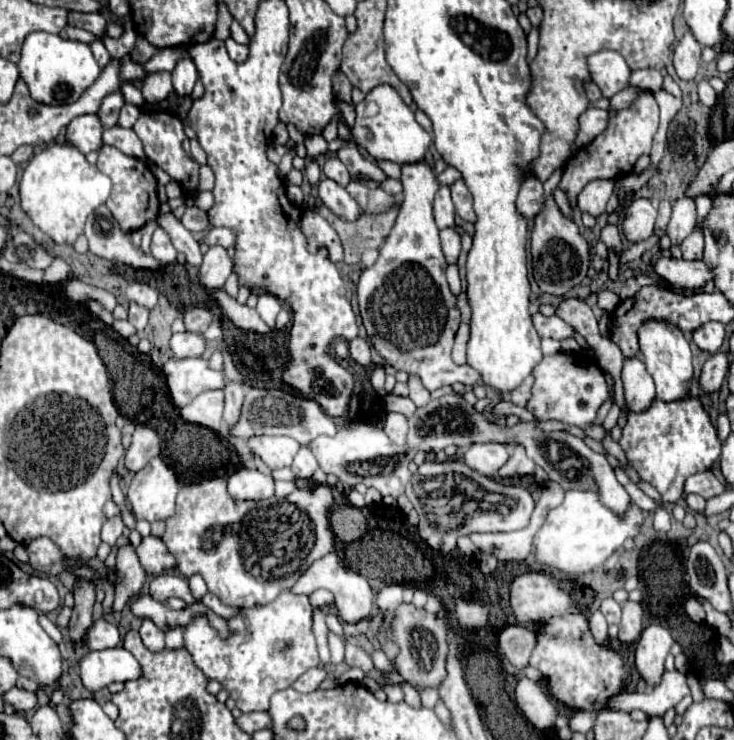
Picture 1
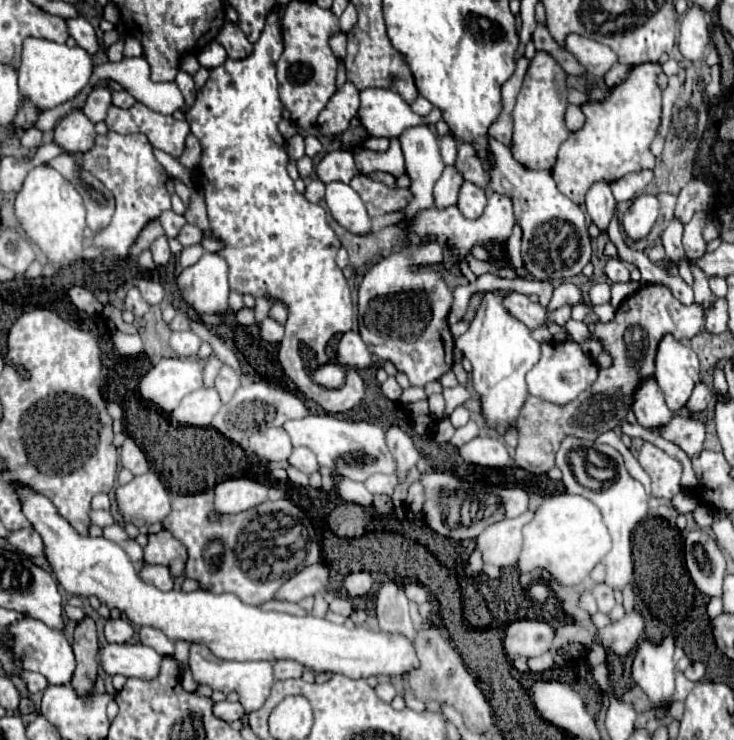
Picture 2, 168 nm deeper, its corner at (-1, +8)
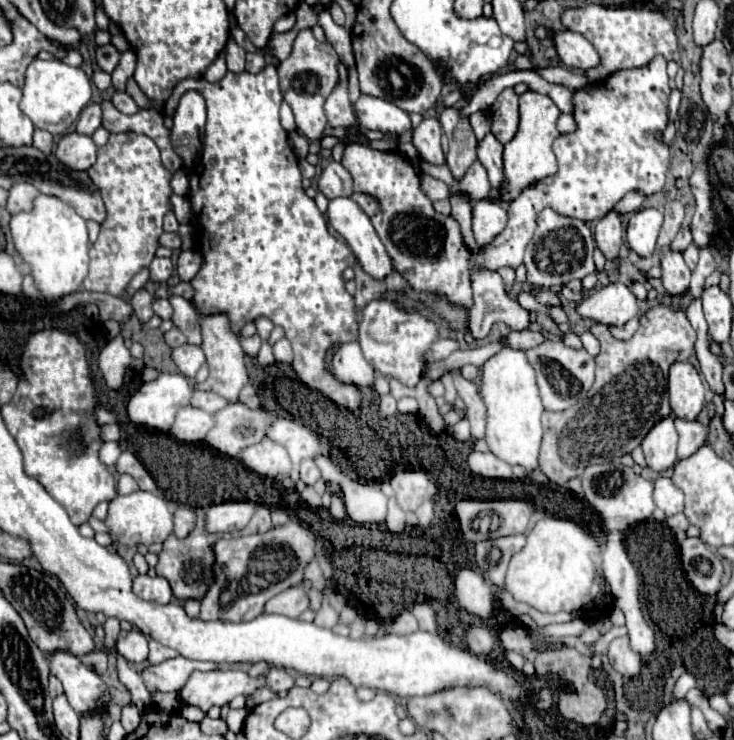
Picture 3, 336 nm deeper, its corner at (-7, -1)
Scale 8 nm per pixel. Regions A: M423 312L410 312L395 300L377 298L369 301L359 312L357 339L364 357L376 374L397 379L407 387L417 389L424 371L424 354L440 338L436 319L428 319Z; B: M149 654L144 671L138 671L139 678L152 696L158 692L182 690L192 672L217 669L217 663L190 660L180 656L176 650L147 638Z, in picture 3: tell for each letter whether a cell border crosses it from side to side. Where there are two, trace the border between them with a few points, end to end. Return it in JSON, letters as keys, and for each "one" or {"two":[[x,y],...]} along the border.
{"A":"one","B":{"two":[[179,656],[168,658],[155,664],[148,664]]}}

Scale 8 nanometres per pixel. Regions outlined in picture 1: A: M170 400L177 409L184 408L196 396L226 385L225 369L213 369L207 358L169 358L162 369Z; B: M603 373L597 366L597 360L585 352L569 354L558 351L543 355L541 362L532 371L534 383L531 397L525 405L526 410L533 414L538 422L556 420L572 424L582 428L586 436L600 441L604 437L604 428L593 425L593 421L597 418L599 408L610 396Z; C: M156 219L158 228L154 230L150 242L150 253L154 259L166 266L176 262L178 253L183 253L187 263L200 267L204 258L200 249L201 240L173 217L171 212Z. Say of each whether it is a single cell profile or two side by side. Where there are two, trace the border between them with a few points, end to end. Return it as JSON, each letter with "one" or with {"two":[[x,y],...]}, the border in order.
{"A":"one","B":"one","C":{"two":[[158,226],[160,225],[165,230],[172,246],[178,252]]}}

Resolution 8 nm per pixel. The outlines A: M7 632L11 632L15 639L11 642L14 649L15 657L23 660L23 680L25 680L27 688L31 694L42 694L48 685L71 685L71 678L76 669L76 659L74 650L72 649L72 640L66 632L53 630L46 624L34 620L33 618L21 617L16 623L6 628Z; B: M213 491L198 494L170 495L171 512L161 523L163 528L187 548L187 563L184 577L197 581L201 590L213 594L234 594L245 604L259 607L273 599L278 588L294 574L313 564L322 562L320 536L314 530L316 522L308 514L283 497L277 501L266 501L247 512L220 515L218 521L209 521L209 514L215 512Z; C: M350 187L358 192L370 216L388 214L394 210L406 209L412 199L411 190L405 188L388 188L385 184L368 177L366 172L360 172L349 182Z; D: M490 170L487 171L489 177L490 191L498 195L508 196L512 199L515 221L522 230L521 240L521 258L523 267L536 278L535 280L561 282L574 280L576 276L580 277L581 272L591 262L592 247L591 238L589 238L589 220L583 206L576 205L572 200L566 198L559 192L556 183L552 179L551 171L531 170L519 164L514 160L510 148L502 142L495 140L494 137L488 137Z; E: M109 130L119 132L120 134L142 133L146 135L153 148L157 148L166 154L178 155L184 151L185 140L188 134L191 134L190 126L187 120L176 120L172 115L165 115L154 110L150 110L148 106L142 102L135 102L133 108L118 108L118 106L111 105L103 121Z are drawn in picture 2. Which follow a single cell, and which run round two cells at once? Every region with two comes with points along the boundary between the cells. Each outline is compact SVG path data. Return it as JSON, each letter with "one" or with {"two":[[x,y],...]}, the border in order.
{"A":{"two":[[23,671],[38,671],[49,684]]},"B":"one","C":"one","D":"one","E":"one"}

